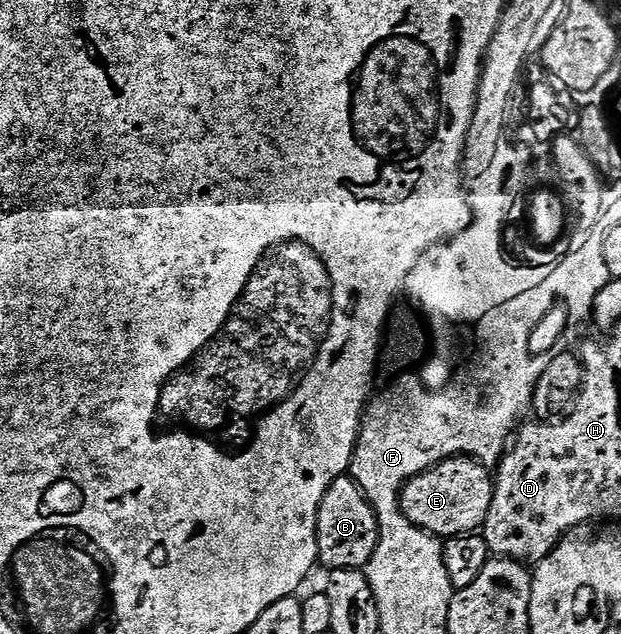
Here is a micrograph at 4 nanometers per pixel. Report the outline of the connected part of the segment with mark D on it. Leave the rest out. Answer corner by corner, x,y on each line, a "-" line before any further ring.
510,446
506,450
505,454
507,461
500,461
503,464
503,469
495,469
495,482
493,484
493,500
490,503
489,512
486,515
485,522
483,524
483,534
490,552
494,556
504,557
507,559
516,559
518,561
536,561
538,559
544,559
553,551
553,547
557,544
557,540
567,532
572,531
574,527
580,527
581,524
581,449
565,449
565,453
557,453
557,455
551,455
551,457
543,457
545,461
549,463
531,463
529,461
529,467
527,467
527,459
513,459
517,455
517,450
513,446

